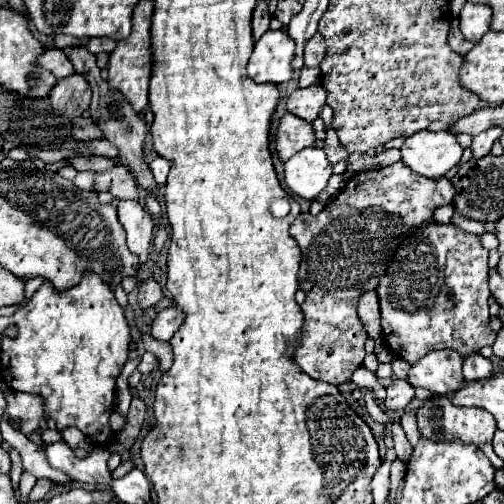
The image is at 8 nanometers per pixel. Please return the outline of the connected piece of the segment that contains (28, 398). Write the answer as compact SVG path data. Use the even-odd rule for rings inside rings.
M5 390L7 396L7 420L17 422L19 430L25 434L31 434L39 430L41 420L45 420L45 404L41 396L27 394L27 392L11 392Z

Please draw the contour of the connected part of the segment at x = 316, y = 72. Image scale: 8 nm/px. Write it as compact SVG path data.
M305 66L301 70L301 76L299 76L299 86L305 88L309 84L319 84L319 80L321 80L321 70L319 68L307 68Z

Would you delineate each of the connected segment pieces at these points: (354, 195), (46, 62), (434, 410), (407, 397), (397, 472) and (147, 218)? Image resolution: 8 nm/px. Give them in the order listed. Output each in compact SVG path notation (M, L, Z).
M395 162L387 168L375 168L351 176L345 188L331 202L327 202L317 216L313 216L311 212L301 212L297 216L289 232L303 252L299 268L299 288L307 294L301 306L305 314L305 332L295 354L295 362L301 366L303 372L307 372L311 378L319 378L331 384L351 380L353 372L363 366L363 358L367 354L367 332L363 332L363 324L357 316L359 298L379 286L379 280L387 274L387 266L393 260L401 242L415 228L433 222L433 212L439 206L453 204L453 200L455 188L445 176L431 180L411 172L411 168L407 168L403 162Z
M45 50L37 58L37 64L47 68L55 78L63 78L73 72L73 64L67 60L67 56L61 50Z
M431 396L429 400L425 400L415 410L415 416L417 416L421 438L427 438L427 440L461 440L465 444L473 444L491 460L491 464L495 468L503 468L503 460L493 452L493 446L491 446L493 432L497 426L495 426L495 418L487 410L469 408L469 406L455 406L445 396Z
M393 380L387 386L387 398L383 400L385 410L389 412L403 412L407 404L413 400L415 388L407 380Z
M395 460L391 465L390 471L390 493L389 496L395 494L400 481L403 480L406 473L406 465L400 463L398 460Z
M121 200L119 208L119 222L127 234L127 246L133 254L137 254L139 264L137 270L147 262L147 254L153 240L153 216L143 208L143 204L135 200Z

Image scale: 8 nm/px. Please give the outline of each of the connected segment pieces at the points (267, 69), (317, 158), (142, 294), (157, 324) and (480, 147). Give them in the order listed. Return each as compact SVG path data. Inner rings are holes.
M267 30L253 48L247 74L255 82L285 84L293 78L295 42L283 30Z
M317 146L303 148L285 162L285 184L305 200L315 200L327 188L331 176L333 166Z
M149 274L141 286L139 286L139 306L141 308L149 308L149 306L155 306L159 300L161 300L163 292L161 292L161 286L157 280L153 280L153 276Z
M165 308L155 316L151 324L151 336L159 342L167 342L175 334L175 328L179 326L179 322L183 322L183 314L173 312L173 308Z
M489 128L487 132L481 132L479 136L473 138L471 142L471 150L473 150L473 156L475 158L481 158L485 154L491 152L491 146L495 140L499 140L499 136L503 134L503 128Z

